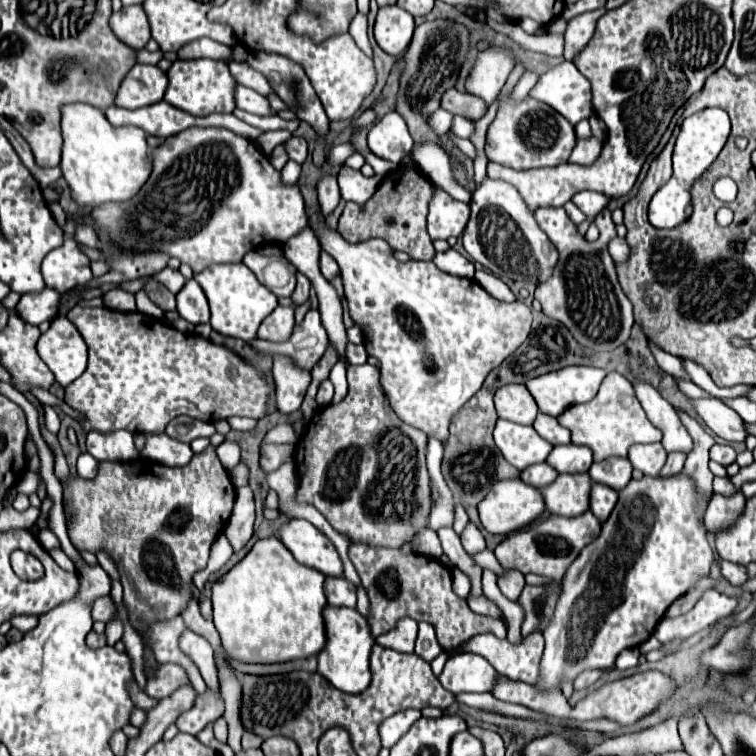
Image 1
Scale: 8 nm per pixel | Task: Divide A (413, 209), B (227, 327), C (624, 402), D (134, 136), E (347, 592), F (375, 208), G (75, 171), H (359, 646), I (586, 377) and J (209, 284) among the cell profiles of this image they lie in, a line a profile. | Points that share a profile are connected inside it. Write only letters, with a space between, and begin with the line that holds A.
A F
B J
C
D G
E
H
I

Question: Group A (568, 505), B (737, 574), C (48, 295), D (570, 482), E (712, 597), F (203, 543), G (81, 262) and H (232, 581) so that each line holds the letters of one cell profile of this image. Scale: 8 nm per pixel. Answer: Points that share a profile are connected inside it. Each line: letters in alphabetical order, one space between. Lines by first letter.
A D
B
C
E
F
G
H

